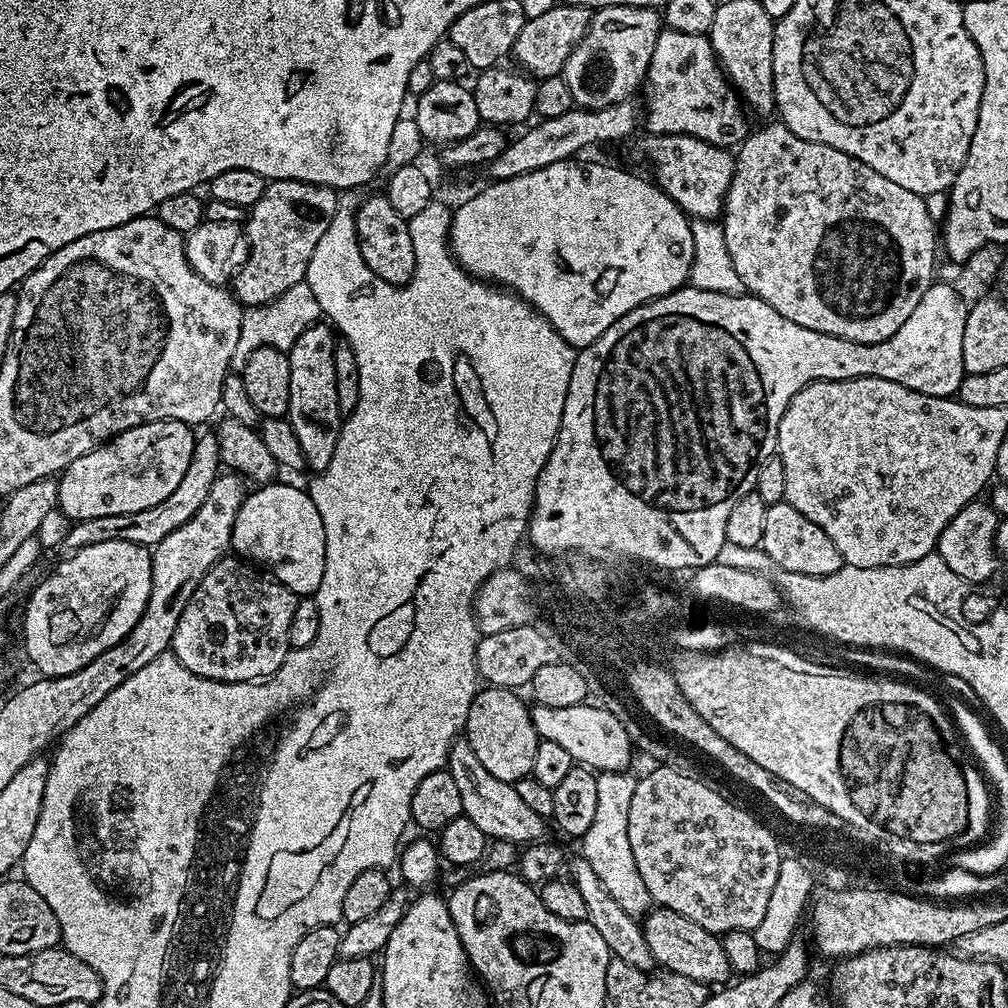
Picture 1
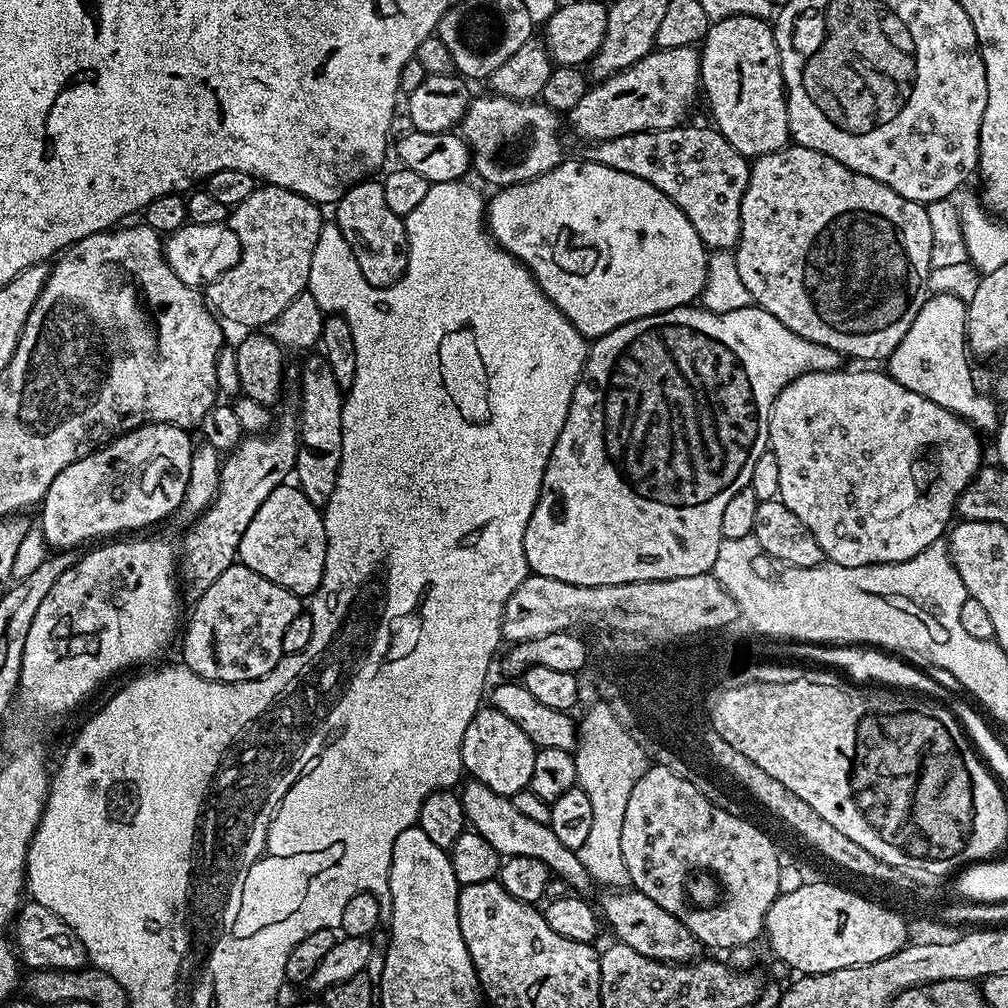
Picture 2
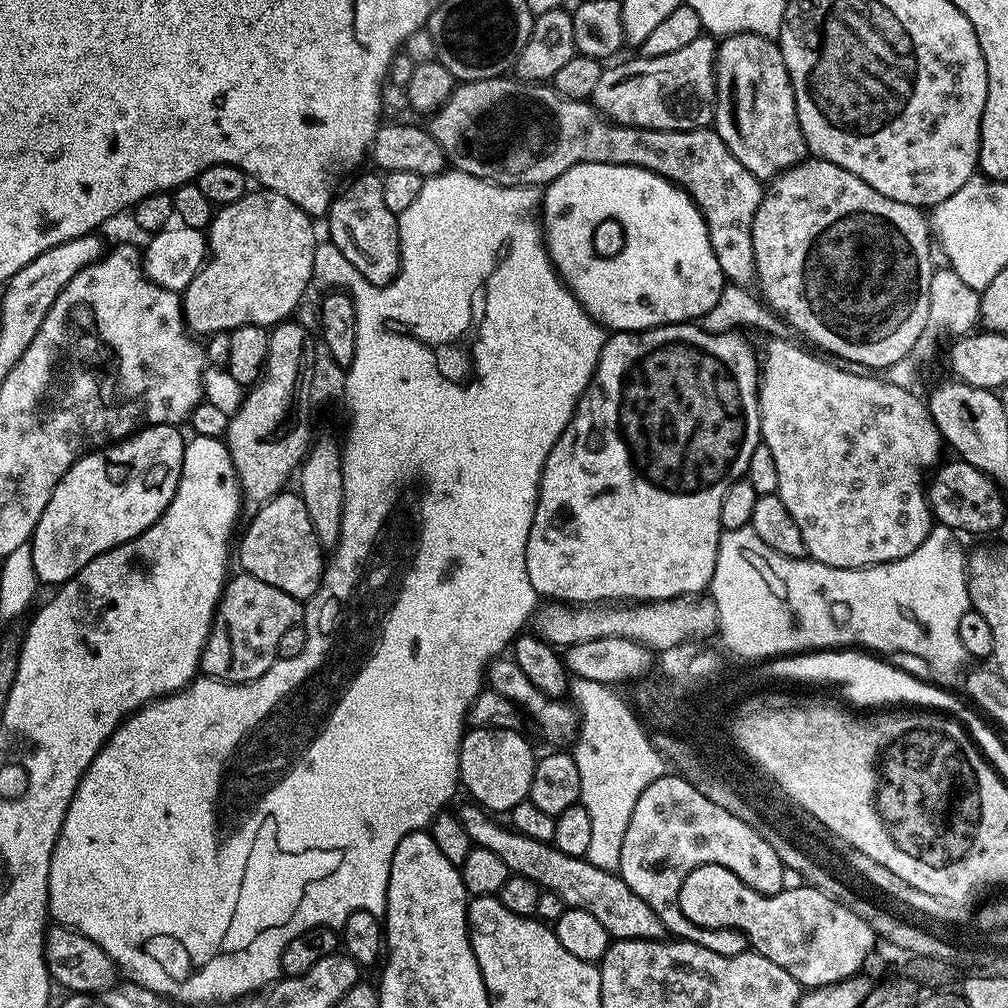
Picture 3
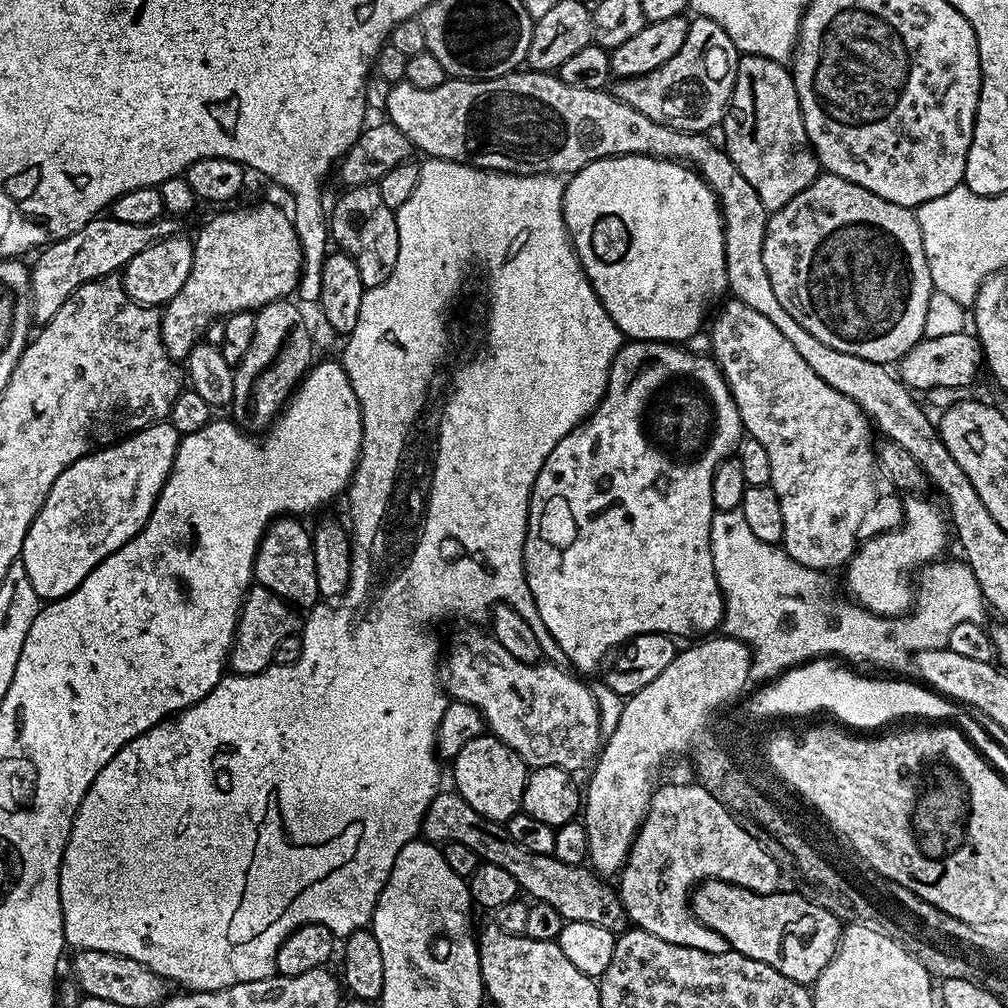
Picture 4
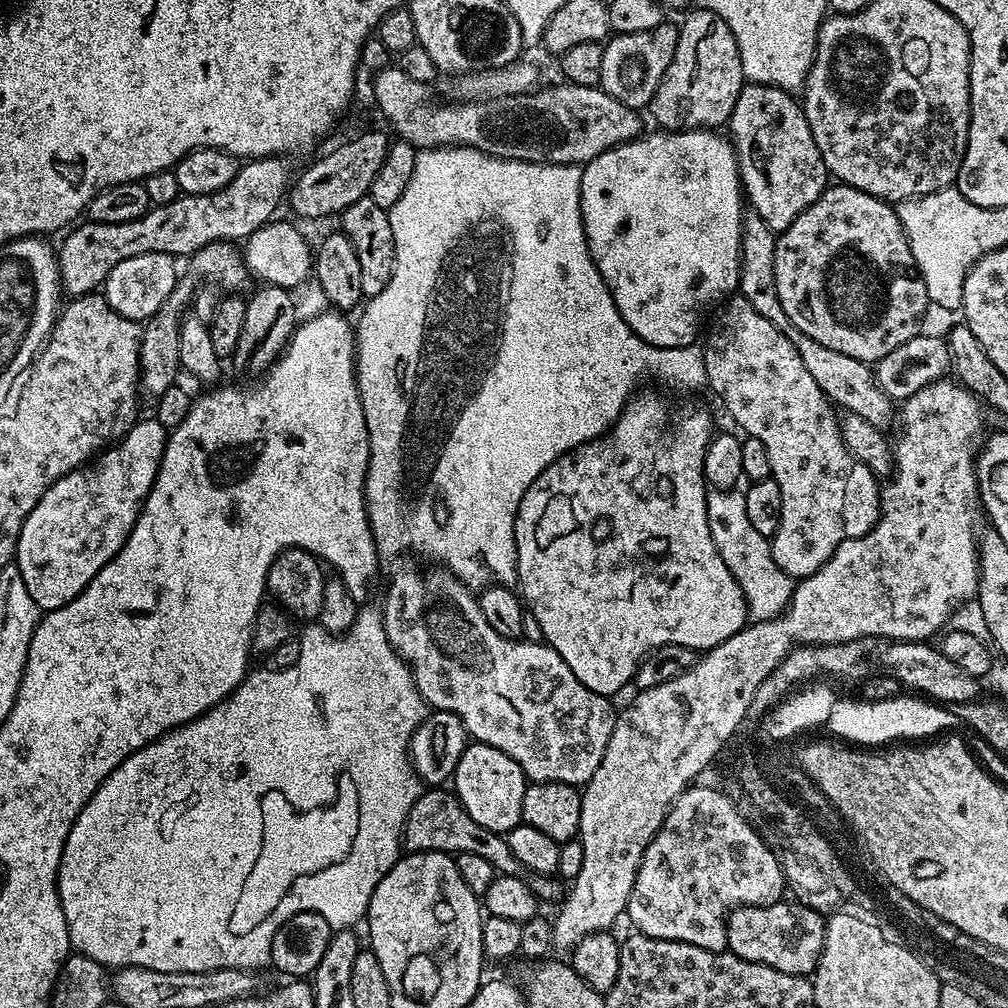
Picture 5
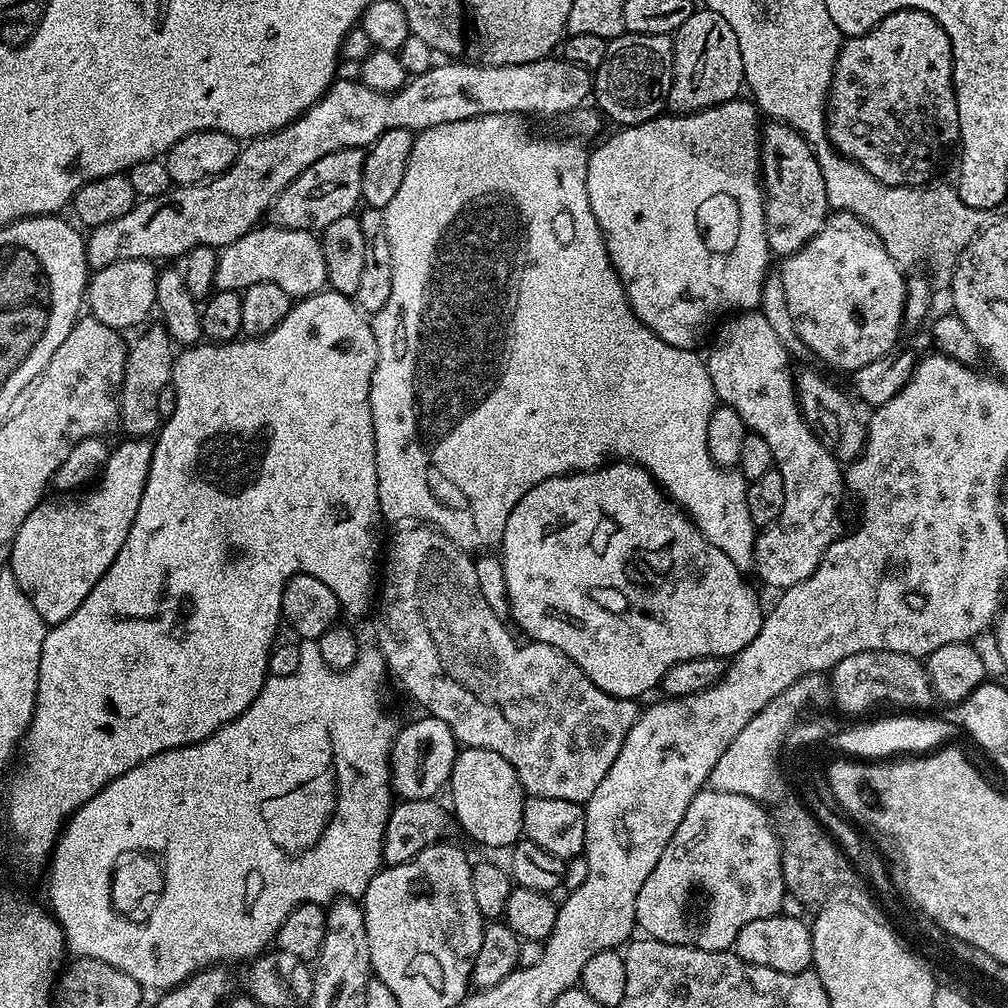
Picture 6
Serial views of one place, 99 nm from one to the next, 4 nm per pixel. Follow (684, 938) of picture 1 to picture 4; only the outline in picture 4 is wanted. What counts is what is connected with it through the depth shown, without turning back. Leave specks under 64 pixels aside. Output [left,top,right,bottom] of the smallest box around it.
[422,790,630,934]

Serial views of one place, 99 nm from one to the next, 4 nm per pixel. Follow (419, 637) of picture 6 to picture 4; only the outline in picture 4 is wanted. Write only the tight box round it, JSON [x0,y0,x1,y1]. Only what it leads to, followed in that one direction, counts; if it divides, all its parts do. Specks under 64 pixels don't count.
[442,626,602,774]

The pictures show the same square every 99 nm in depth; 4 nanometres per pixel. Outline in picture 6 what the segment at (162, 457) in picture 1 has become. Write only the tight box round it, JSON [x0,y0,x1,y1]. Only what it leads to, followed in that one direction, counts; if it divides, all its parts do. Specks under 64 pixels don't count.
[10,438,153,626]

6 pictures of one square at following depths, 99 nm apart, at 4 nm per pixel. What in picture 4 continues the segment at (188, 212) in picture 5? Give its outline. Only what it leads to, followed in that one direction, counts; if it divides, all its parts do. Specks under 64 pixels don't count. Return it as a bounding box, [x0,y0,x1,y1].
[30,218,173,326]

